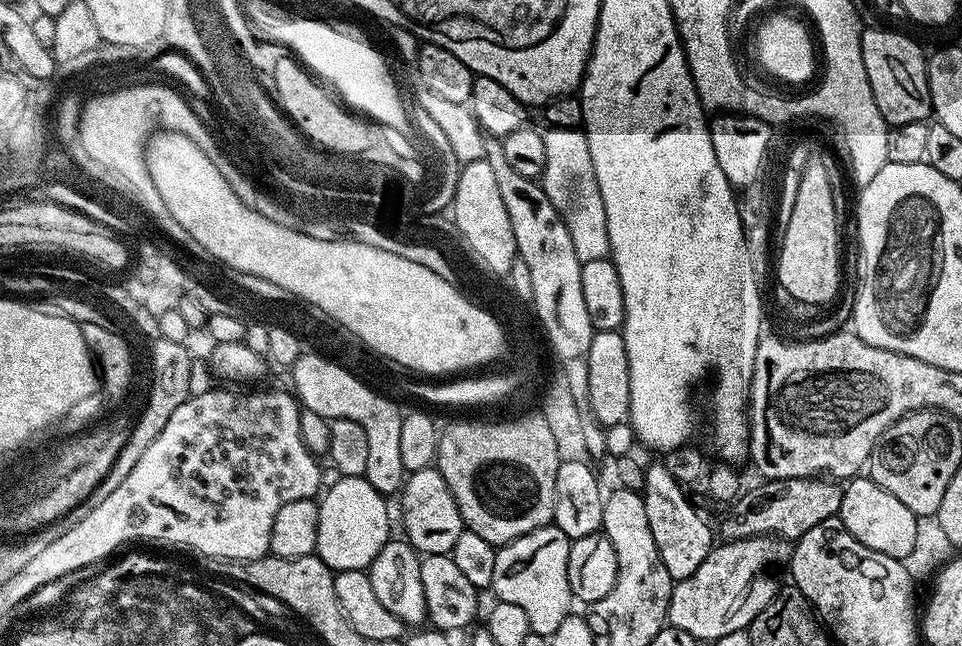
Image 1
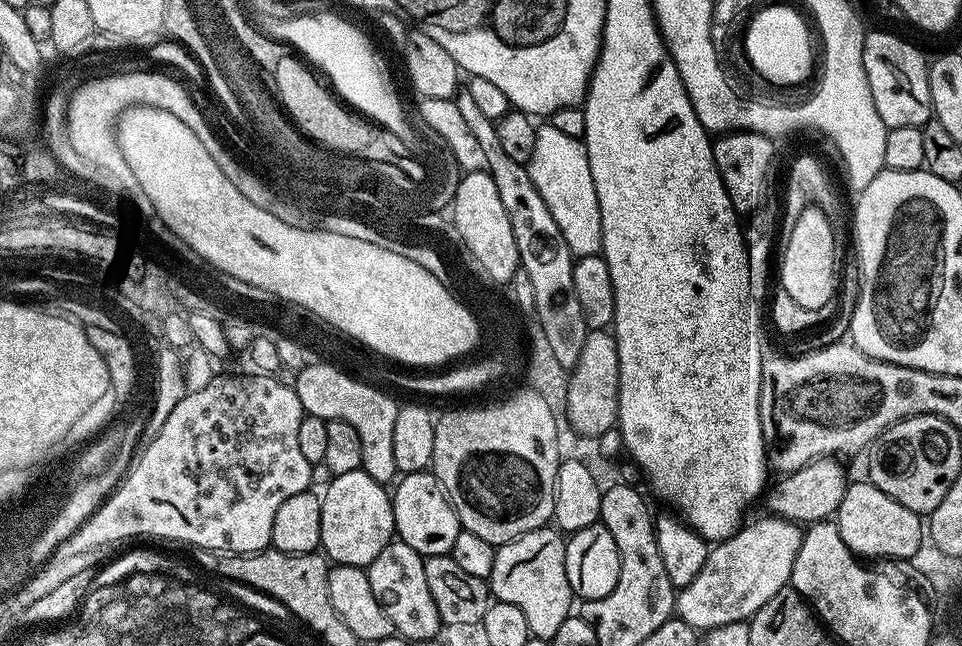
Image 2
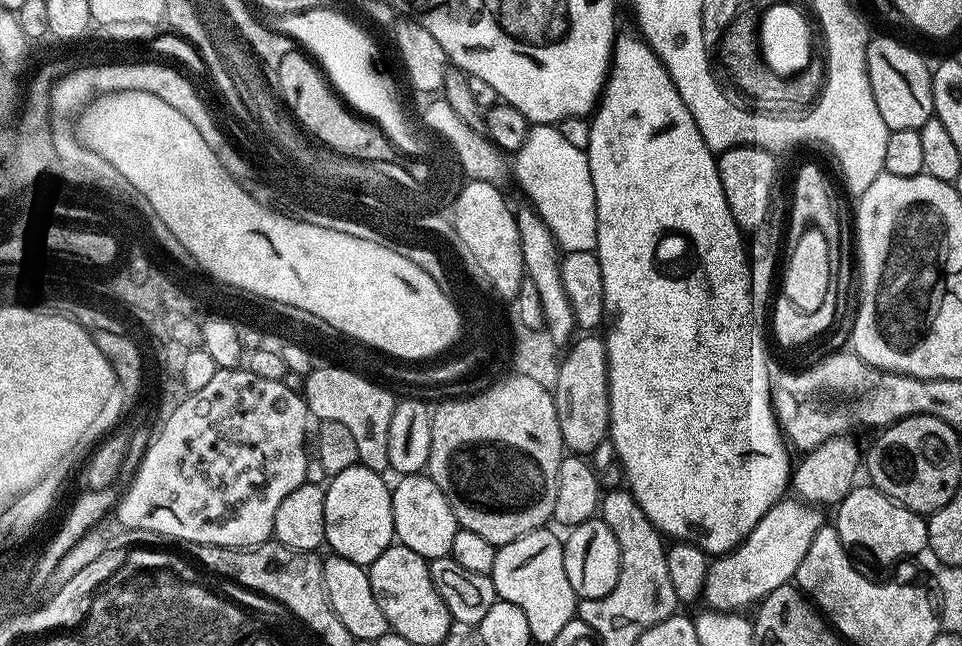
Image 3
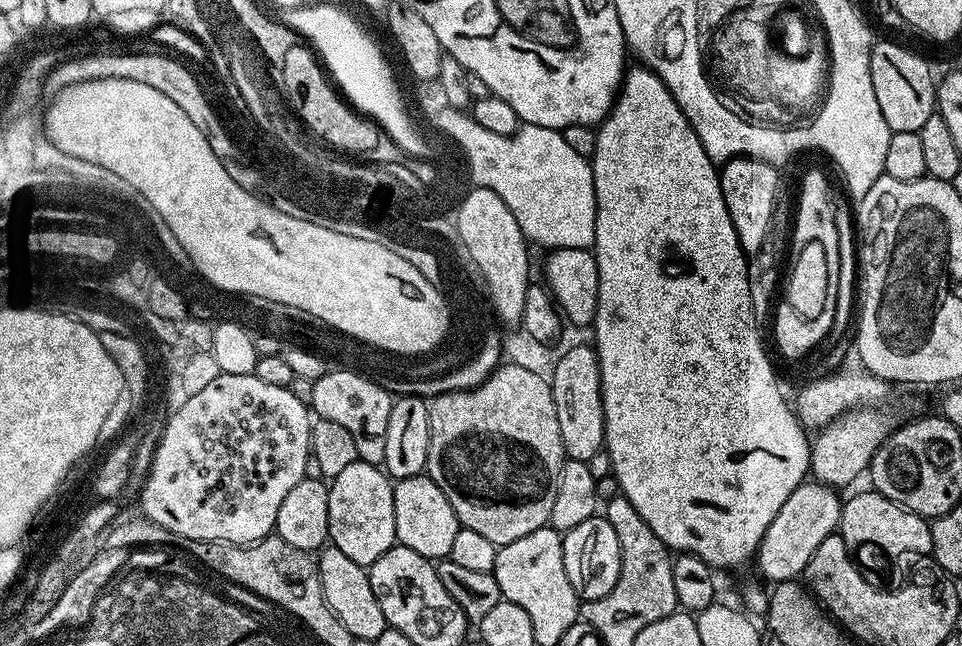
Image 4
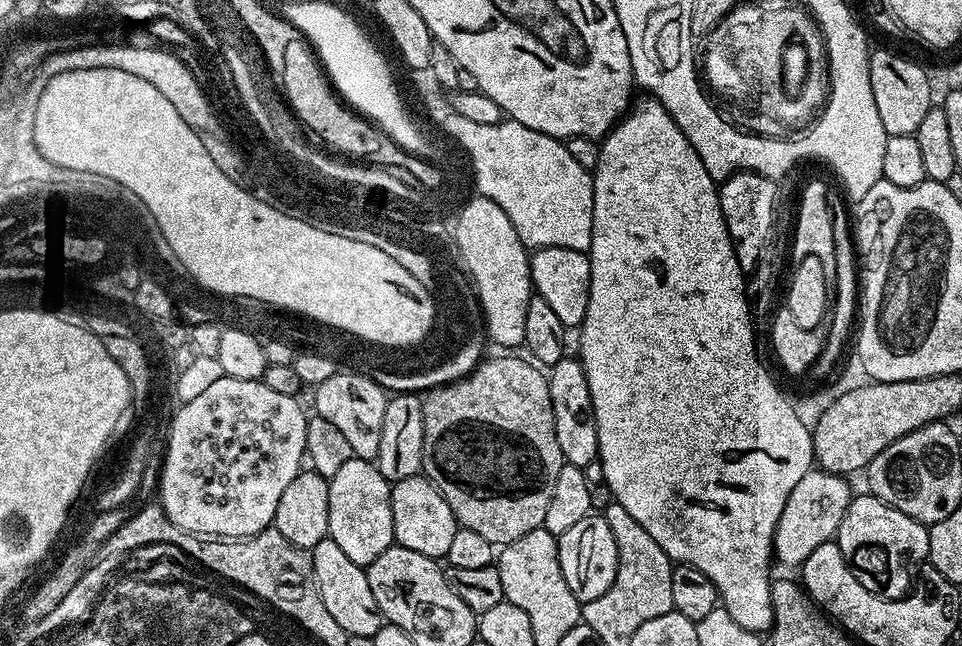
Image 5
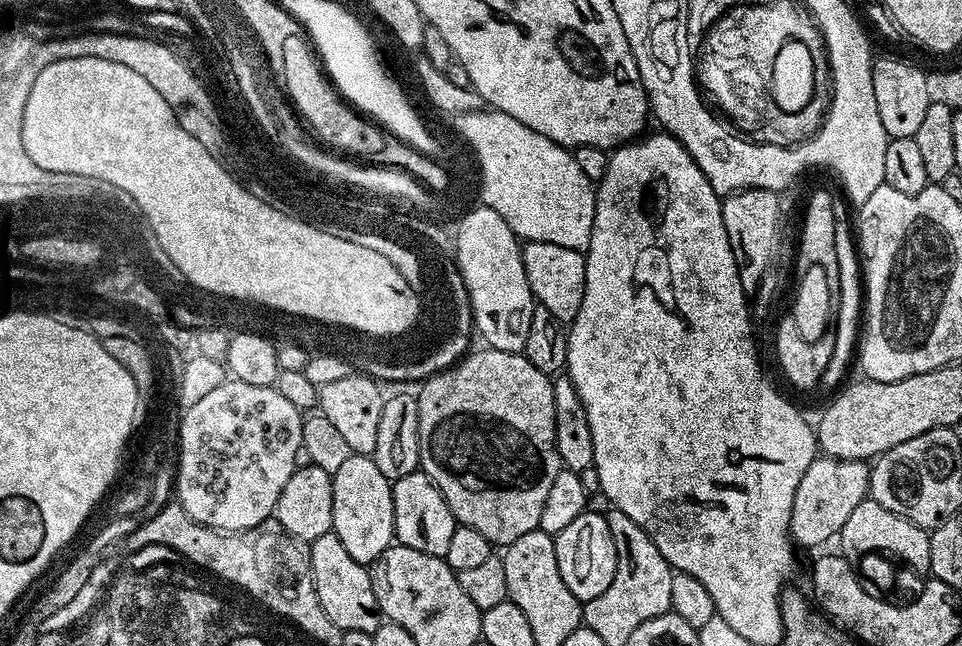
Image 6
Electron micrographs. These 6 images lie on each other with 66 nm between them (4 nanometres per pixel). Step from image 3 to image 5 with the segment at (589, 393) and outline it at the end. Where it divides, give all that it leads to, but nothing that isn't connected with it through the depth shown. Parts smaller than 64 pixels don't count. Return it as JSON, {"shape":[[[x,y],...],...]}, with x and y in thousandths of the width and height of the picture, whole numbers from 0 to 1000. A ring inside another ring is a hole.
{"shape":[[[587,548],[578,565],[569,577],[570,602],[572,604],[572,622],[576,635],[576,672],[580,672],[580,697],[584,697],[587,718],[596,718],[607,724],[613,714],[622,706],[622,666],[617,653],[617,628],[613,622],[613,598],[609,591],[607,568],[603,565],[602,556]]]}

